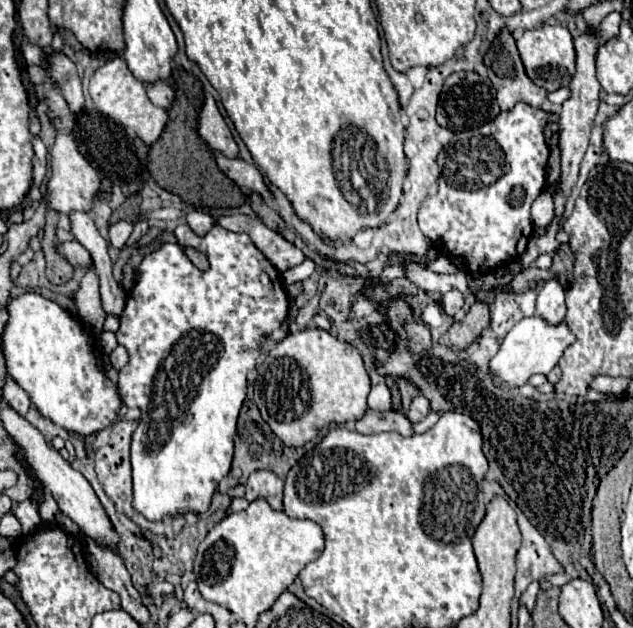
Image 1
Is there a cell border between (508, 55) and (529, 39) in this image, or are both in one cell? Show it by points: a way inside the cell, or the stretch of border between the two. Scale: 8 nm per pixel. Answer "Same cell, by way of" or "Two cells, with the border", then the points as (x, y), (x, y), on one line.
Two cells, with the border (516, 34), (517, 49), (524, 63), (526, 74), (528, 74), (534, 84), (542, 86), (549, 93)

